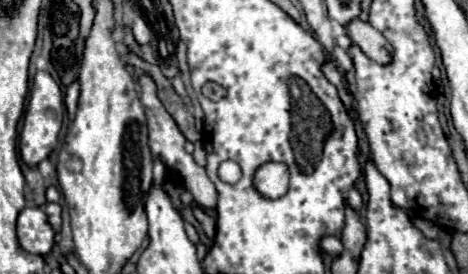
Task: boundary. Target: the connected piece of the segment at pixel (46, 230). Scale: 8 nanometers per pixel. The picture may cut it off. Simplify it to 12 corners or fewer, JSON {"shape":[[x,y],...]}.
{"shape":[[38,206],[18,214],[18,240],[30,254],[48,254],[54,230]]}

